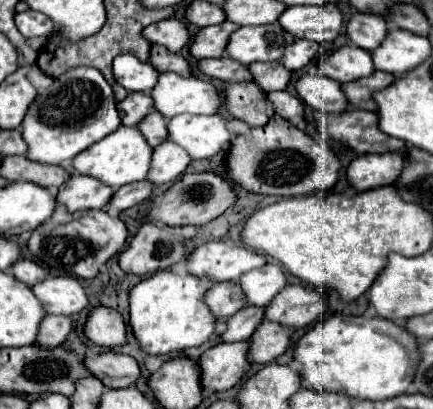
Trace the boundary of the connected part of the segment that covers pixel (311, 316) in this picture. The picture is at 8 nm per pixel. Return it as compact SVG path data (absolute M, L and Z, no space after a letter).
M285 286L267 306L267 320L289 328L305 328L329 310L327 296L313 286Z

